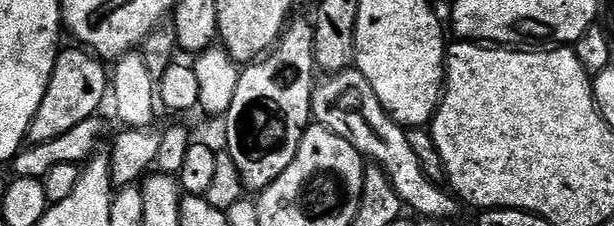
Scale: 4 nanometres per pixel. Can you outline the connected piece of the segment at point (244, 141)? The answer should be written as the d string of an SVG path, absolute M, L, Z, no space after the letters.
M290 19L281 39L264 58L250 63L241 72L235 98L225 111L224 147L239 166L239 178L250 193L264 192L295 158L299 142L311 123L313 89L313 26L307 19Z

